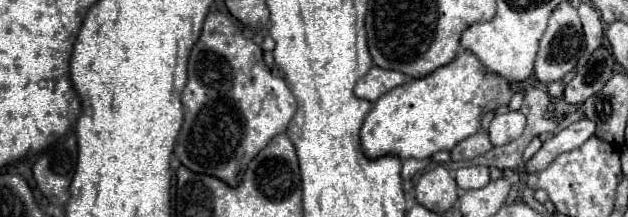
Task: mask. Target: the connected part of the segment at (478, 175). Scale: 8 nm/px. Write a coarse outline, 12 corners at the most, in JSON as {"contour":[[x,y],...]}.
{"contour":[[485,165],[457,169],[463,191],[481,189],[491,181]]}

